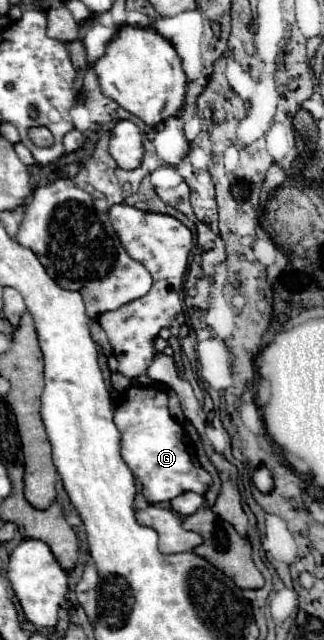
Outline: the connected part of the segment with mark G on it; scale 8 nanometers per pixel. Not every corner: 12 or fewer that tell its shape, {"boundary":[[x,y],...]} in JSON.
{"boundary":[[159,388],[115,410],[121,454],[149,504],[205,494],[209,472]]}

